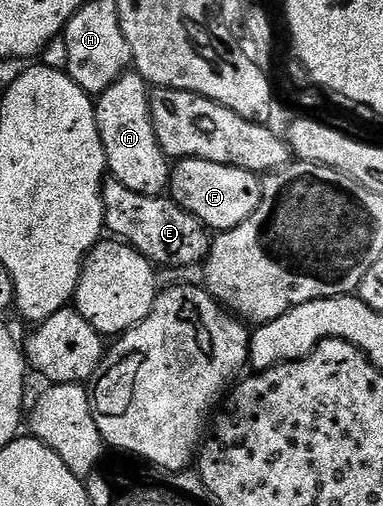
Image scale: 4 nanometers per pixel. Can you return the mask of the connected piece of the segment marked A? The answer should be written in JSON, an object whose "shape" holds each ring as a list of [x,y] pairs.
{"shape":[[[135,71],[126,72],[105,93],[99,94],[94,104],[111,180],[130,187],[130,191],[138,191],[138,195],[161,196],[170,185],[170,158],[156,138],[148,82]]]}

